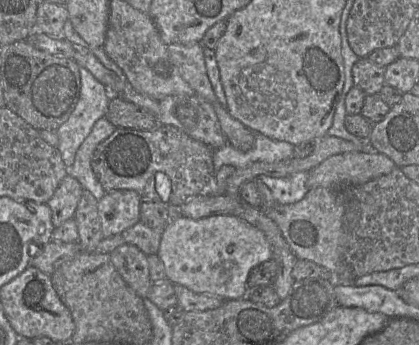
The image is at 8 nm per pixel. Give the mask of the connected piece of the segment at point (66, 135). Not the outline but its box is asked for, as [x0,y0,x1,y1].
[56,67,111,167]

